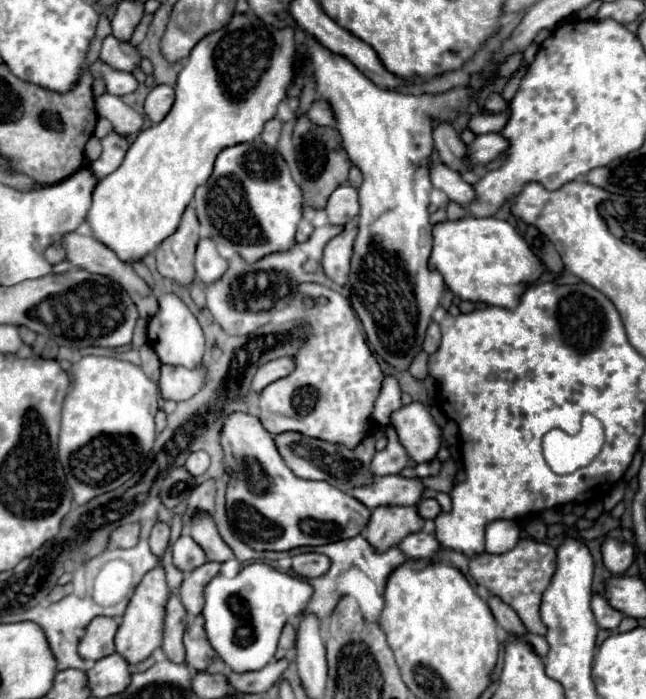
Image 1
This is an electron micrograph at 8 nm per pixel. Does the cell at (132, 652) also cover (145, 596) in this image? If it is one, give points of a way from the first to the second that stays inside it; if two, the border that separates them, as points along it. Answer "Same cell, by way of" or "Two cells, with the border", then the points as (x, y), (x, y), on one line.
Same cell, by way of (145, 624)

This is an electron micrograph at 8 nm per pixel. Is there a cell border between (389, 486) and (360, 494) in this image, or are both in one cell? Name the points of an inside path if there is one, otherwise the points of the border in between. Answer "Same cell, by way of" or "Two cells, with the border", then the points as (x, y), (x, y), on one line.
Same cell, by way of (378, 495)

